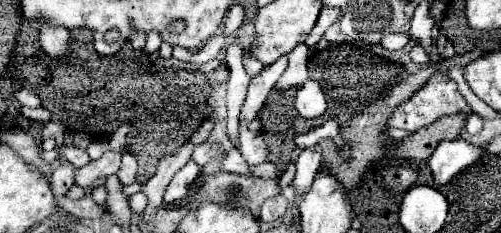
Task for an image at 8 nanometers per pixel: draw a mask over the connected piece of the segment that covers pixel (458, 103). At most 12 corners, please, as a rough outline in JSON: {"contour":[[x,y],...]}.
{"contour":[[433,74],[389,116],[389,128],[417,132],[441,116],[473,110],[455,80]]}

